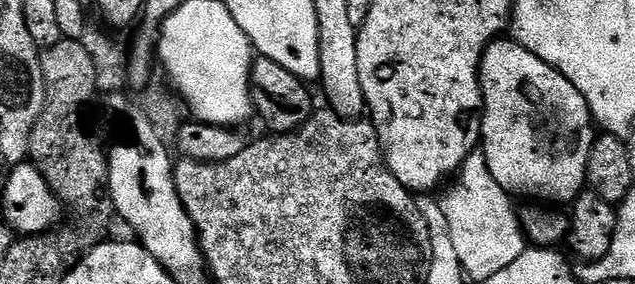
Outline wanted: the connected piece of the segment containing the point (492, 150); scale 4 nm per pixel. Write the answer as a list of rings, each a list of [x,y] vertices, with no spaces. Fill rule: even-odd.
[[[498,40],[485,47],[481,58],[481,141],[479,149],[485,154],[487,167],[499,184],[513,196],[522,194],[525,200],[540,200],[545,204],[572,203],[586,189],[585,173],[595,137],[593,114],[587,100],[551,64],[539,60],[515,40]]]

